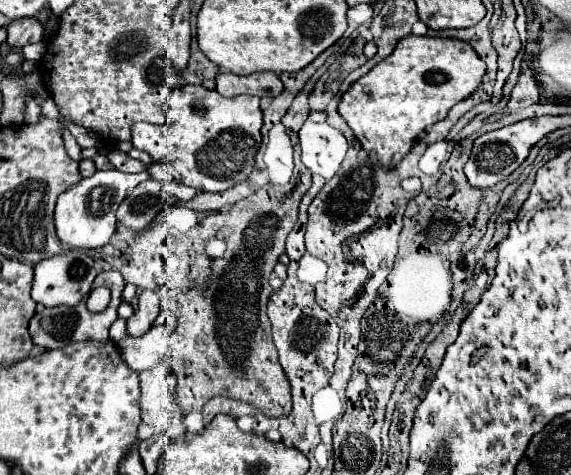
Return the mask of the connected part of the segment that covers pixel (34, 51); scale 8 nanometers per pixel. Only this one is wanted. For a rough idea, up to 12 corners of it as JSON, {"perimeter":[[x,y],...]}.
{"perimeter":[[46,43],[26,45],[24,59],[40,61],[46,53]]}

